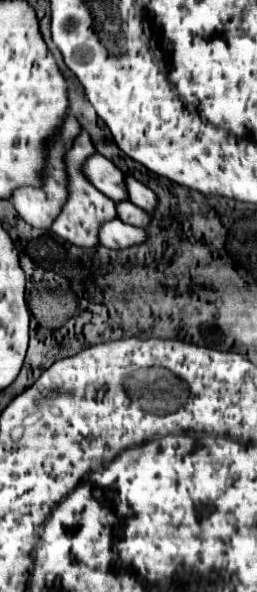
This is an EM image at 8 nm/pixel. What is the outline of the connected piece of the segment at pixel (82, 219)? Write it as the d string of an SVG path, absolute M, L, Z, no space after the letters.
M81 130L75 140L73 140L73 146L67 150L65 154L65 168L67 168L67 202L63 204L59 216L53 220L51 224L51 230L65 238L67 242L75 244L75 246L83 246L83 248L91 248L97 244L97 230L99 230L99 224L103 224L103 220L113 220L115 218L115 202L109 200L107 196L99 194L95 186L87 184L83 180L83 174L79 172L79 164L83 164L83 160L95 152L93 144L91 144L91 138L85 130Z

